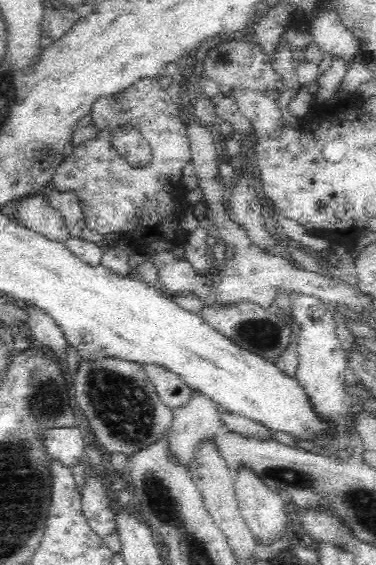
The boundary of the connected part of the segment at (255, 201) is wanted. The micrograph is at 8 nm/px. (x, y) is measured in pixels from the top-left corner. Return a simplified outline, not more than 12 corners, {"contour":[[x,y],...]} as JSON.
{"contour":[[252,126],[229,197],[233,217],[258,246],[269,250],[256,151],[260,135]]}

